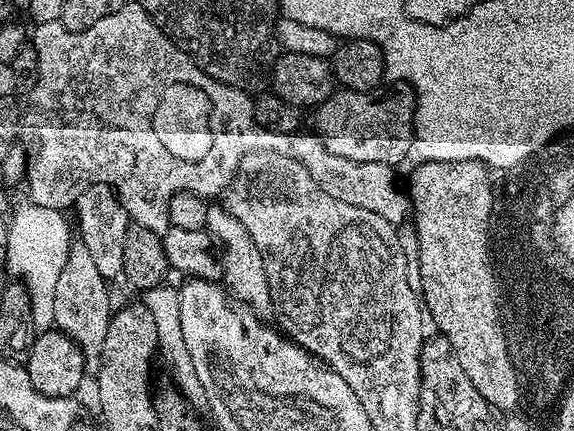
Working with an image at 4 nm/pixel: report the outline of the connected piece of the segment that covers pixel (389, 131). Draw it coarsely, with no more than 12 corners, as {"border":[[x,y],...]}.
{"border":[[335,90],[315,134],[351,162],[398,166],[413,151],[417,94]]}

